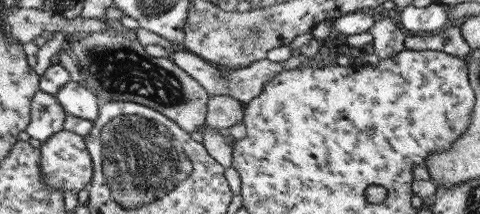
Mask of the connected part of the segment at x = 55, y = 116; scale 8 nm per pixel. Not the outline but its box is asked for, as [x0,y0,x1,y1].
[25,90,67,142]

